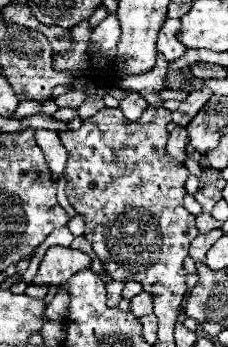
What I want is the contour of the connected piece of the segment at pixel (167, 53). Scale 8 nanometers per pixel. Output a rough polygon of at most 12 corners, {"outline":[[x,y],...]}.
{"outline":[[166,19],[156,49],[174,61],[186,47],[178,41],[180,19]]}

